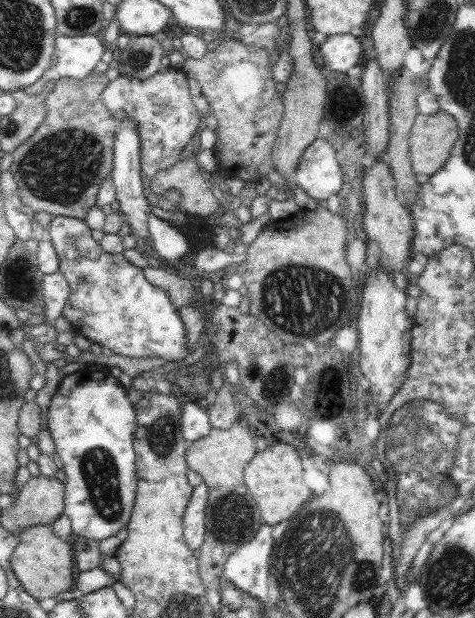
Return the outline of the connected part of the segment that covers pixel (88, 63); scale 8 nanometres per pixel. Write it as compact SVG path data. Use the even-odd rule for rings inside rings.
M57 33L57 62L52 63L43 74L41 81L61 78L85 79L101 61L106 50L105 42L100 34L63 35Z

